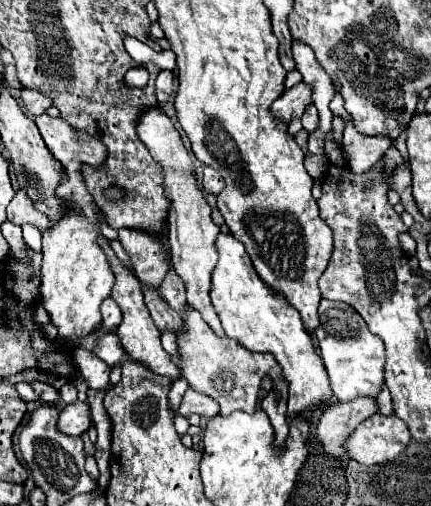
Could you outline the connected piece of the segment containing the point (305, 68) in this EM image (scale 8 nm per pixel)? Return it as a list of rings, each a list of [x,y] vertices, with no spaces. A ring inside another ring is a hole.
[[[292,42],[292,54],[294,54],[294,62],[296,62],[298,72],[302,74],[304,84],[308,84],[312,88],[312,102],[316,104],[320,118],[326,118],[328,104],[332,102],[332,98],[336,94],[336,88],[334,88],[330,76],[316,62],[316,56],[308,44]]]

